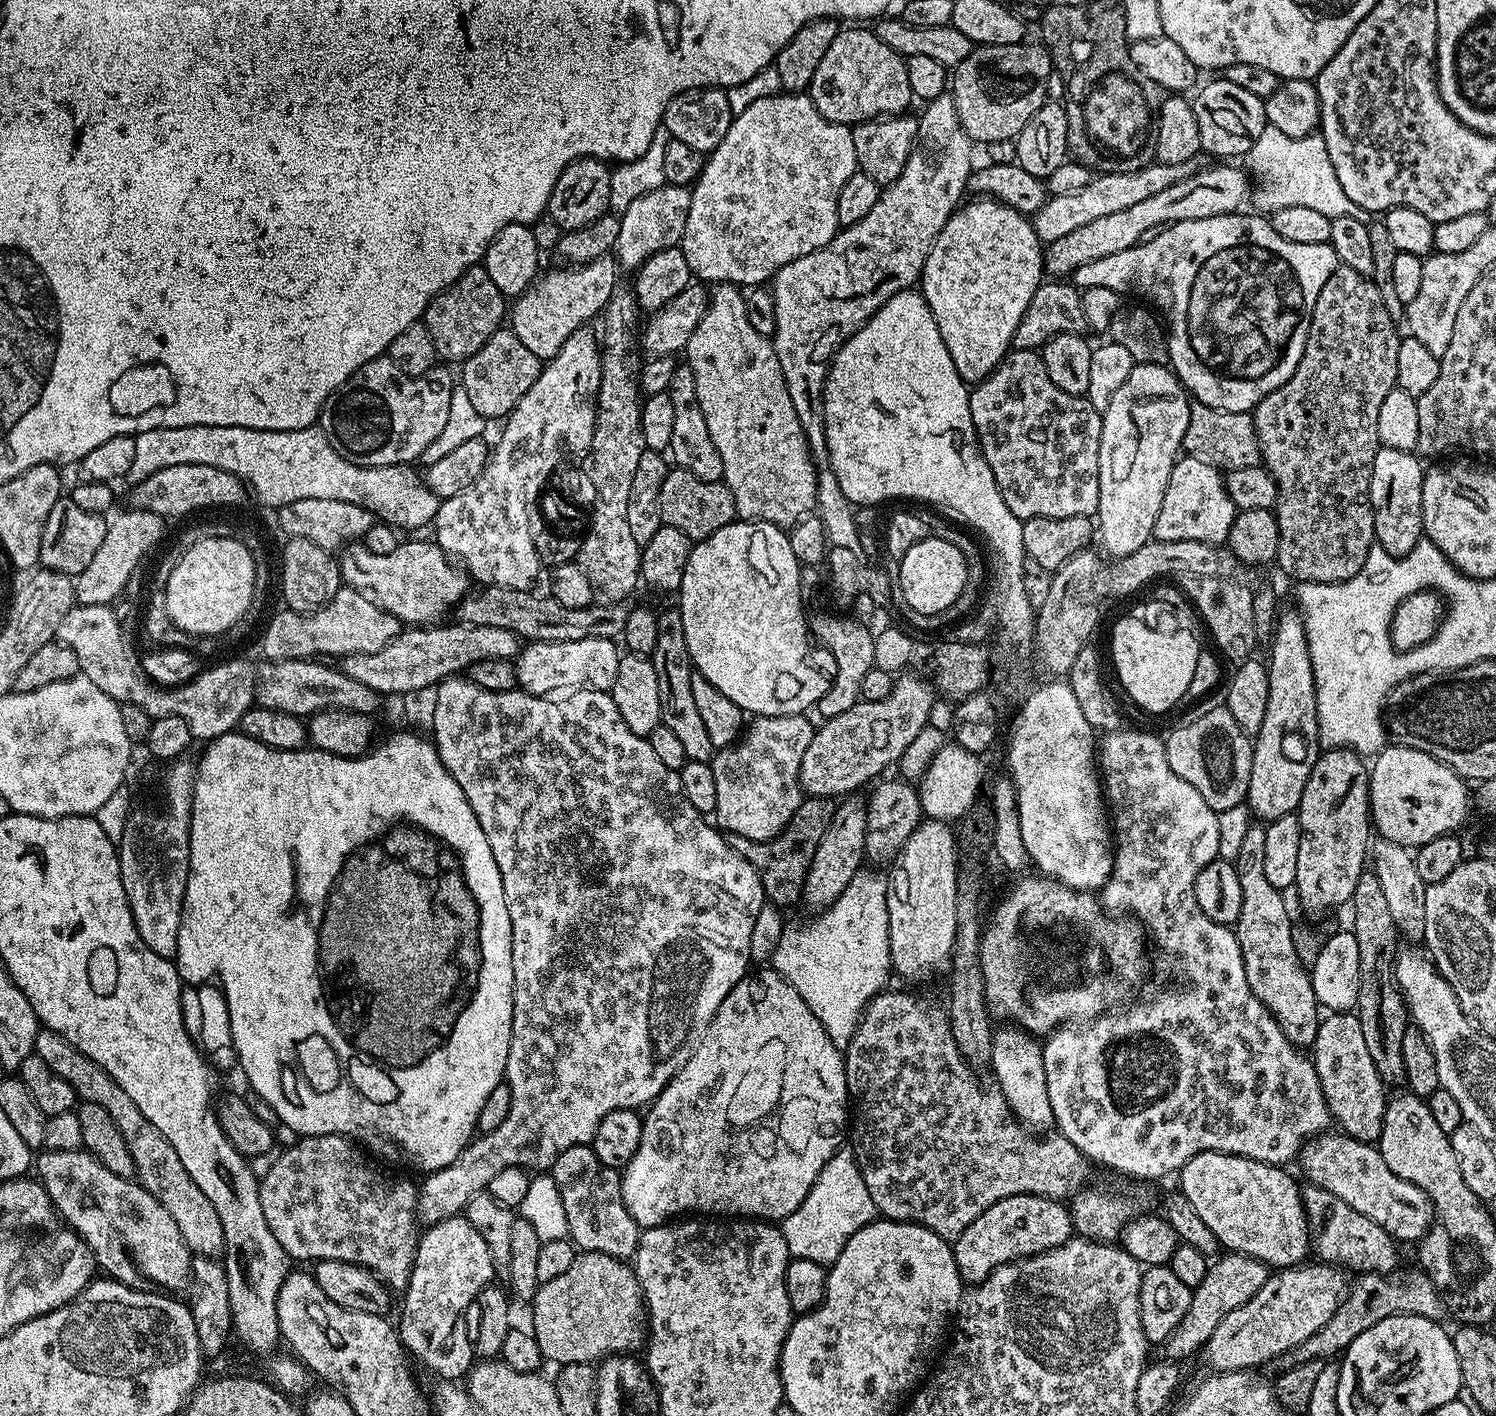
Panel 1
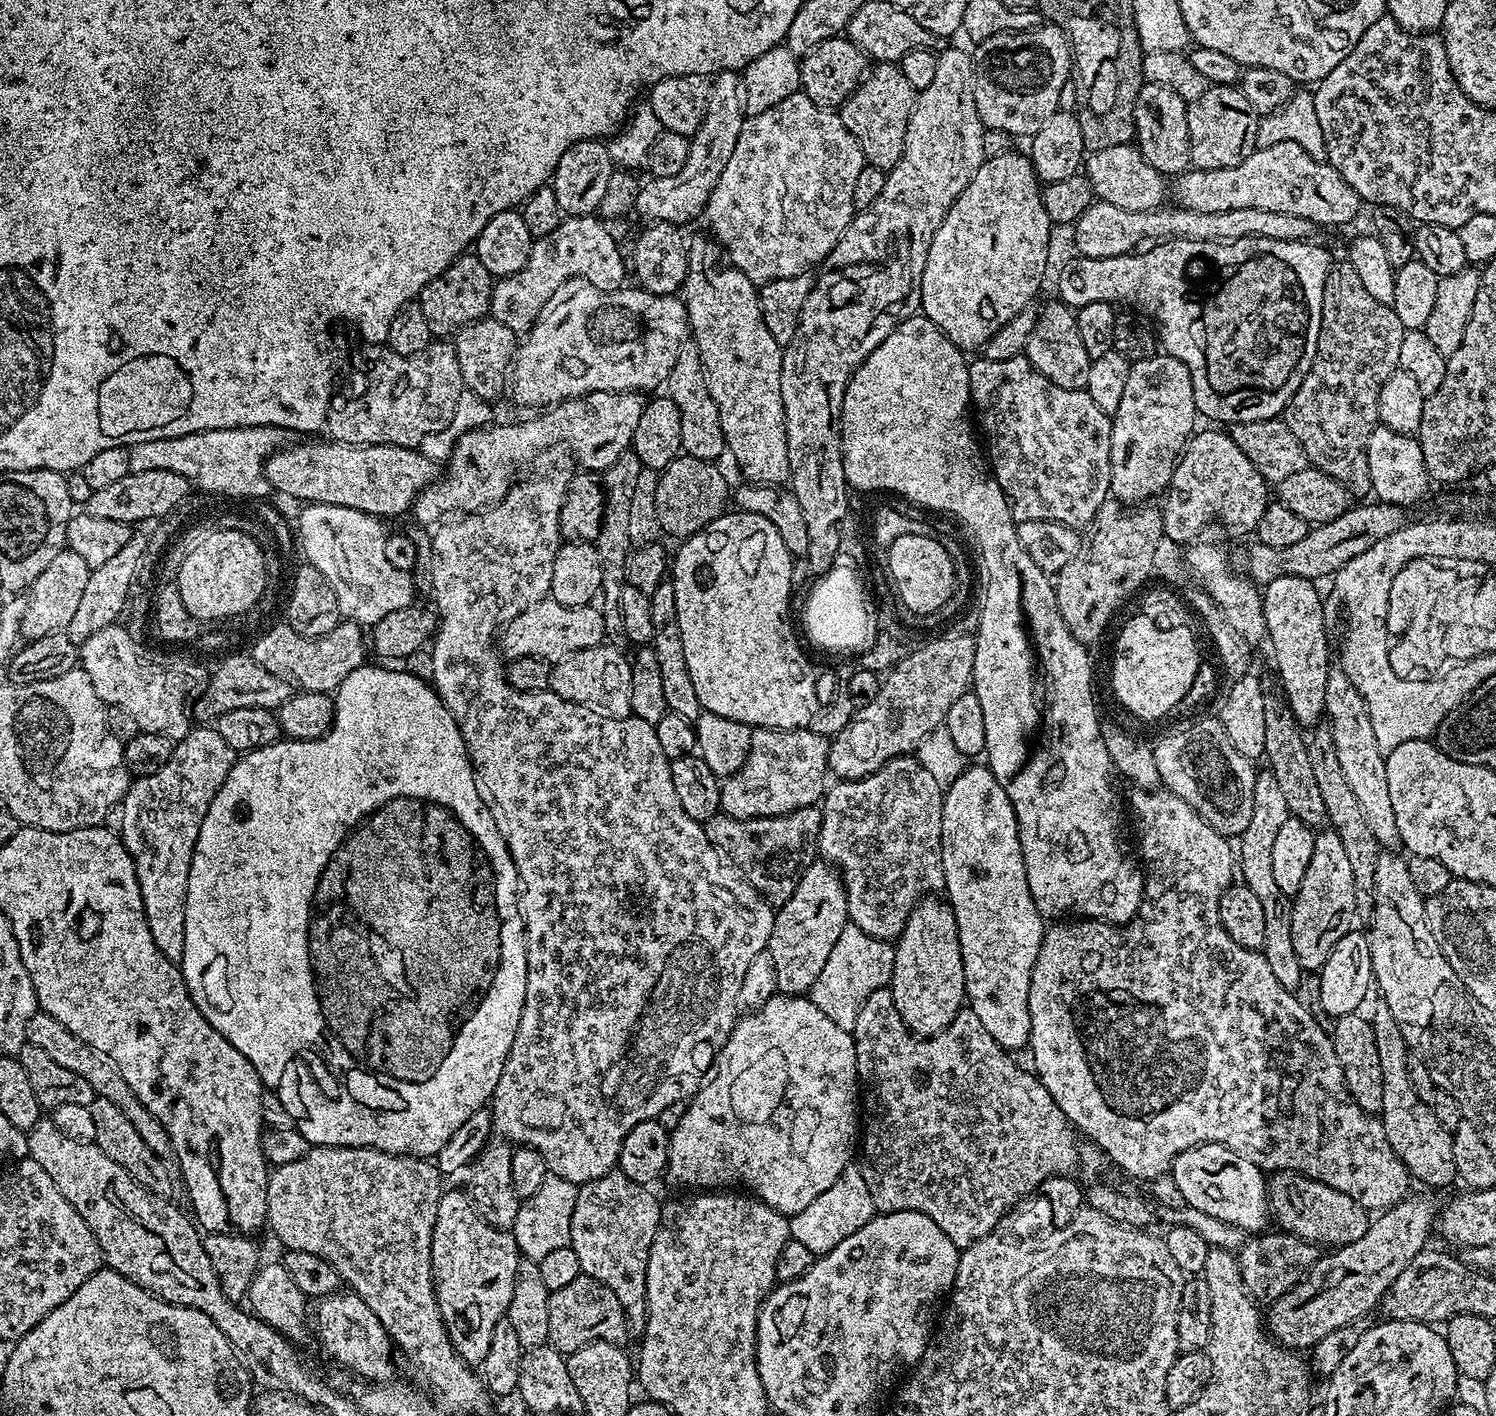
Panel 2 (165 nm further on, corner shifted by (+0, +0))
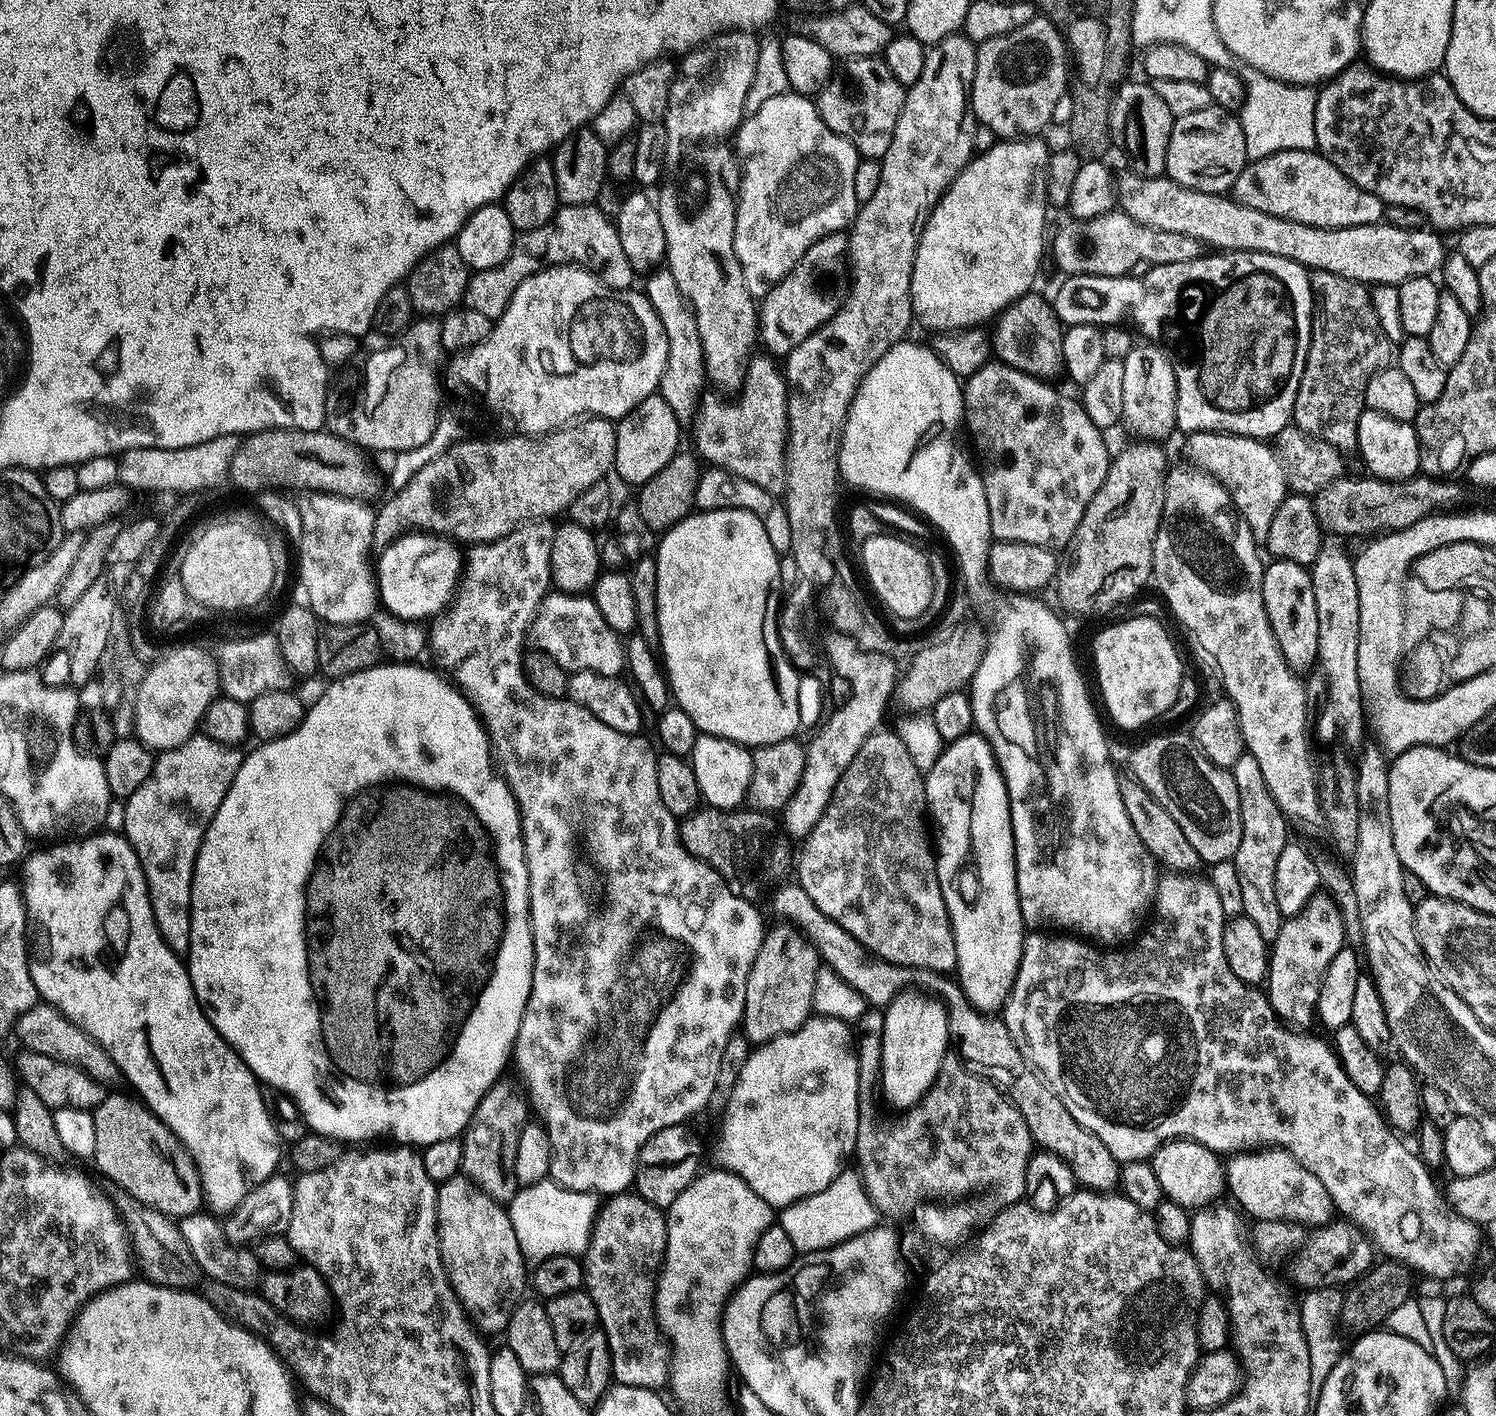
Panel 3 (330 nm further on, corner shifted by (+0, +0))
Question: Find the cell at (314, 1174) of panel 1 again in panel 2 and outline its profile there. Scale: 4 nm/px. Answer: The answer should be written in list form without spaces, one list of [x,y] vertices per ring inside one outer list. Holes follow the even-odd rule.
[[[309,1147],[308,1152],[296,1162],[286,1162],[286,1166],[275,1166],[268,1177],[268,1215],[267,1227],[285,1245],[285,1249],[293,1252],[312,1252],[323,1260],[329,1260],[335,1268],[348,1268],[348,1264],[360,1264],[360,1260],[380,1260],[380,1256],[388,1256],[388,1260],[432,1260],[432,1231],[438,1214],[438,1202],[442,1195],[440,1188],[442,1173],[431,1159],[419,1156],[395,1156],[389,1152],[380,1152],[376,1148],[325,1148]]]

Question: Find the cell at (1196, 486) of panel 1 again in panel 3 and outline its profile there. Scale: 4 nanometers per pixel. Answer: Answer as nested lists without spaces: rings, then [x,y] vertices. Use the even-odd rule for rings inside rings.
[[[1196,430],[1184,444],[1184,452],[1189,456],[1191,463],[1199,471],[1207,473],[1217,480],[1222,487],[1228,491],[1232,499],[1232,507],[1238,513],[1243,527],[1250,530],[1250,534],[1258,542],[1268,539],[1270,522],[1274,520],[1274,514],[1278,514],[1278,506],[1284,501],[1286,495],[1286,485],[1284,482],[1284,468],[1280,461],[1276,459],[1276,453],[1271,447],[1268,448],[1263,439],[1255,436],[1237,436],[1229,434],[1224,430]]]

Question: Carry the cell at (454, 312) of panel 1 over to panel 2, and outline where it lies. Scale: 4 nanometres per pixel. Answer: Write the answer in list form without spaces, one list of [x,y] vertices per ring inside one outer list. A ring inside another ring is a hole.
[[[475,254],[459,256],[438,278],[434,278],[425,286],[418,297],[418,303],[426,318],[426,326],[430,326],[433,337],[448,338],[460,329],[476,320],[483,320],[489,315],[492,307],[492,285],[494,277],[482,266]]]

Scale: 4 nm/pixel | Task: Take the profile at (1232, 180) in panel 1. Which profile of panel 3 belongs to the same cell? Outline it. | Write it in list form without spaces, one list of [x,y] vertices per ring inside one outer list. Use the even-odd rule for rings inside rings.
[[[1282,150],[1270,154],[1261,160],[1253,160],[1244,165],[1238,178],[1230,189],[1231,195],[1240,204],[1250,206],[1254,210],[1262,210],[1262,214],[1274,214],[1278,218],[1290,218],[1290,222],[1302,222],[1306,226],[1319,228],[1352,228],[1379,224],[1384,220],[1384,201],[1378,199],[1374,193],[1359,188],[1338,166],[1334,166],[1327,158],[1313,150]]]

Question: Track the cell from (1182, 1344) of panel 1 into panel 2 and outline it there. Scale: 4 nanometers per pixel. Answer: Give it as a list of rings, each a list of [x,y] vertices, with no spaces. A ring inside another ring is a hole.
[[[1268,1230],[1245,1239],[1244,1244],[1235,1253],[1245,1291],[1253,1298],[1268,1296],[1269,1301],[1277,1300],[1295,1284],[1305,1279],[1308,1271],[1316,1265],[1322,1255],[1317,1245],[1309,1244],[1307,1240],[1298,1238],[1293,1232],[1272,1231]]]

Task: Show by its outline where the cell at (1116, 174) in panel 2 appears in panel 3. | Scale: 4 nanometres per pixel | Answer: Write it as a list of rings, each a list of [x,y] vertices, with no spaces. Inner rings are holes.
[[[1131,170],[1125,172],[1114,184],[1119,211],[1142,226],[1197,236],[1207,245],[1218,244],[1219,249],[1229,252],[1274,254],[1278,258],[1290,258],[1309,270],[1359,280],[1365,286],[1374,283],[1398,286],[1415,276],[1439,273],[1444,263],[1446,247],[1435,231],[1424,232],[1423,227],[1396,228],[1387,222],[1352,228],[1306,226],[1302,222],[1290,222],[1290,218],[1262,214],[1262,210],[1240,204],[1228,194],[1187,188],[1168,179],[1167,175],[1142,176]]]

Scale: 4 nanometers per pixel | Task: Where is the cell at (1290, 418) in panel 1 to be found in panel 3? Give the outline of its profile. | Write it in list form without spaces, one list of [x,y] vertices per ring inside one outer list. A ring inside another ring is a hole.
[[[1319,270],[1313,271],[1310,279],[1314,297],[1312,337],[1308,347],[1308,357],[1304,362],[1304,373],[1298,386],[1298,394],[1294,398],[1292,420],[1295,427],[1302,429],[1307,437],[1315,438],[1321,445],[1329,444],[1340,452],[1355,453],[1358,442],[1358,422],[1360,416],[1366,411],[1364,402],[1366,386],[1372,375],[1393,363],[1394,344],[1386,338],[1378,322],[1378,314],[1374,314],[1371,291],[1359,280],[1342,278],[1338,274]]]

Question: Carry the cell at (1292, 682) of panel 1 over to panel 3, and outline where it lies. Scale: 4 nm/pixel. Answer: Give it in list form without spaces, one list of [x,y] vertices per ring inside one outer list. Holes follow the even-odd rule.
[[[1273,559],[1265,567],[1262,582],[1262,598],[1272,627],[1274,638],[1289,668],[1296,674],[1307,673],[1308,667],[1317,663],[1318,650],[1318,606],[1312,589],[1311,571],[1303,564],[1289,560]]]

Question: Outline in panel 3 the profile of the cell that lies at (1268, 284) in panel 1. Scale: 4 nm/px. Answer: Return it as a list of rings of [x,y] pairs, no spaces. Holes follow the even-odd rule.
[[[1225,251],[1222,256],[1211,256],[1205,254],[1194,258],[1190,262],[1170,262],[1169,264],[1158,264],[1147,269],[1148,272],[1139,280],[1136,274],[1129,274],[1127,276],[1070,276],[1065,275],[1064,281],[1060,284],[1060,289],[1054,295],[1054,307],[1056,310],[1056,317],[1060,319],[1061,325],[1071,326],[1073,324],[1095,324],[1097,326],[1107,326],[1109,324],[1120,324],[1121,322],[1128,322],[1132,316],[1132,320],[1145,332],[1145,337],[1151,338],[1153,341],[1159,342],[1164,351],[1167,352],[1169,360],[1172,362],[1172,369],[1176,375],[1176,426],[1177,429],[1183,430],[1234,430],[1237,436],[1255,436],[1257,438],[1274,438],[1284,428],[1289,427],[1292,420],[1292,407],[1294,406],[1294,398],[1298,394],[1298,386],[1300,379],[1304,373],[1304,362],[1308,357],[1308,347],[1310,346],[1310,338],[1312,337],[1312,317],[1314,315],[1314,297],[1312,295],[1312,282],[1310,279],[1309,269],[1304,268],[1298,262],[1294,262],[1290,258],[1278,258],[1274,254],[1262,254],[1261,252],[1229,252]]]

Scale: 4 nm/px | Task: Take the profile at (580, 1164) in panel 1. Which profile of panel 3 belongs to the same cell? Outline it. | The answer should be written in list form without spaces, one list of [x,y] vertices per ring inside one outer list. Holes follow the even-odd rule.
[[[635,1191],[617,1192],[599,1205],[591,1230],[588,1249],[582,1257],[584,1288],[598,1310],[599,1331],[606,1334],[612,1359],[612,1379],[619,1384],[659,1389],[667,1383],[668,1376],[668,1352],[662,1341],[654,1311],[656,1277],[662,1263],[668,1233],[665,1213],[646,1202],[646,1198],[642,1198]]]

